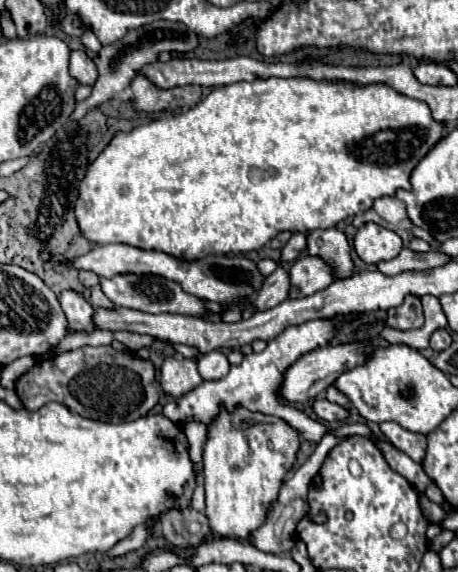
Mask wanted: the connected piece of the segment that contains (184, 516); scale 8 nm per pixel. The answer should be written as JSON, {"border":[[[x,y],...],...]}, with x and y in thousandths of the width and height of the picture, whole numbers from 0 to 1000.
{"border":[[[382,885],[352,902],[347,930],[378,955],[430,955],[456,930],[456,913],[448,899],[426,895],[417,885]]]}

